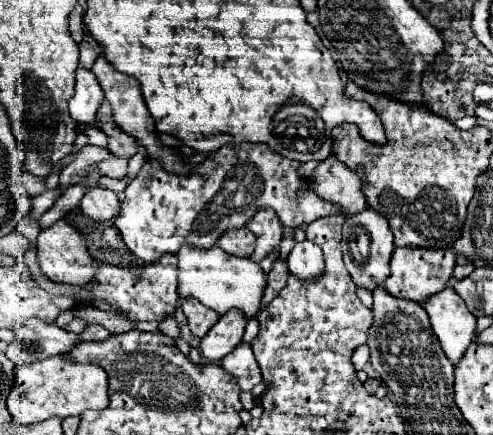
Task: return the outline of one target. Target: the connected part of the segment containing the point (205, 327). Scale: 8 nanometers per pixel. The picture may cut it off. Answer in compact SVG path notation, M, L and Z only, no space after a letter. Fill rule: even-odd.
M182 299L182 313L188 319L188 327L196 337L204 337L218 319L216 311L204 307L202 303L196 303L196 299Z

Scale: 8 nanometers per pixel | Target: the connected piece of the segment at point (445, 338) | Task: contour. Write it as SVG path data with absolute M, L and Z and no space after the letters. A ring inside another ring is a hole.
M452 287L432 295L424 303L424 309L446 357L452 365L458 365L476 337L476 317L468 311L466 303L456 295L456 291L452 291Z

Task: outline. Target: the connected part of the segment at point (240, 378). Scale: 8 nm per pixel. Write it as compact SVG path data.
M240 343L232 353L222 359L222 369L232 373L242 391L250 391L254 385L262 381L260 367L252 355L252 347L248 343Z

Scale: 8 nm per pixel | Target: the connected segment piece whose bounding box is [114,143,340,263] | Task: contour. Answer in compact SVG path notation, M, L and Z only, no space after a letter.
M260 143L222 147L188 177L166 173L158 161L148 159L126 185L126 199L120 205L120 215L114 225L138 259L158 263L162 255L176 255L184 243L198 249L214 247L226 231L244 227L264 207L274 209L282 225L288 227L308 225L320 217L338 213L340 209L336 205L324 203L314 191L306 189L308 181L298 177L298 167L298 161L268 151Z

